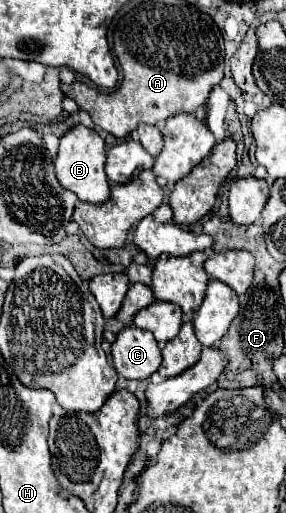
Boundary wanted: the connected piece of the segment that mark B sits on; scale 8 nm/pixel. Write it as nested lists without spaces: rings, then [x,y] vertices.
[[[77,125],[73,127],[69,133],[65,133],[59,141],[59,153],[55,159],[55,173],[57,173],[57,181],[61,183],[63,189],[71,191],[77,195],[79,201],[85,203],[107,203],[109,195],[111,195],[111,183],[103,171],[105,167],[105,141],[99,137],[97,131],[87,129],[85,125]]]

